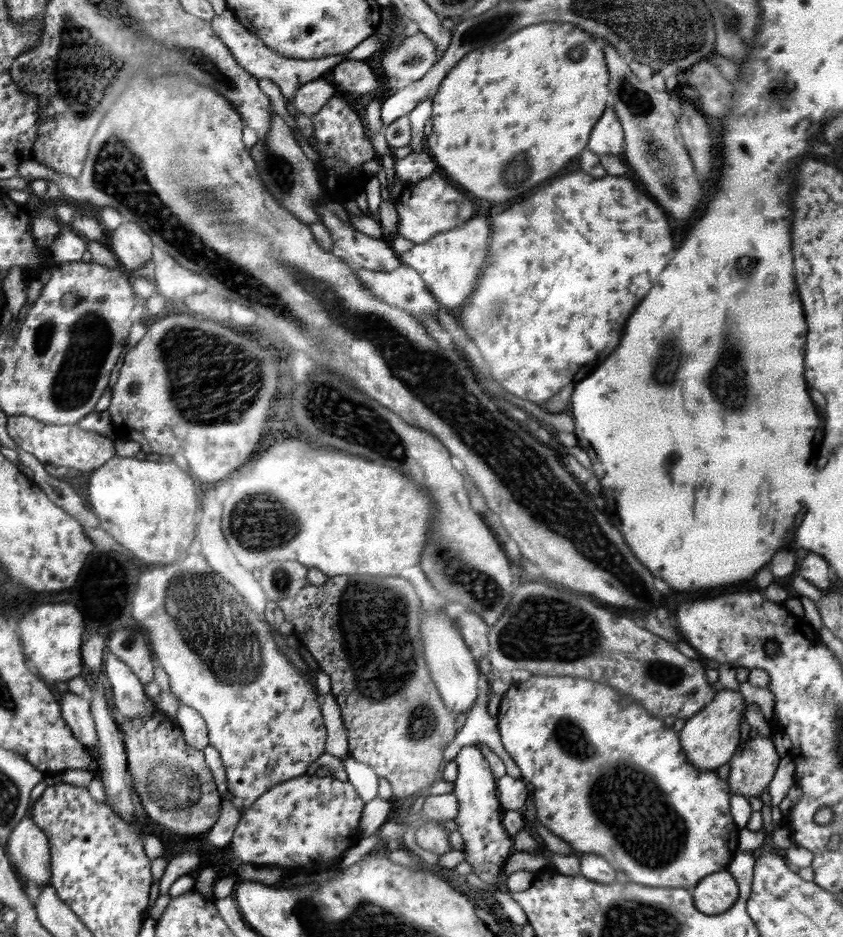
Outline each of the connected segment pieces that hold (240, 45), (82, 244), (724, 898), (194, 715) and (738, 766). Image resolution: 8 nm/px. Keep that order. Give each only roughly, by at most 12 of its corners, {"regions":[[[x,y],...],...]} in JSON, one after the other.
{"regions":[[[227,8],[210,23],[234,60],[269,78],[286,102],[347,59],[295,59],[270,50]],[[62,230],[47,247],[56,264],[88,258],[87,240]],[[713,872],[690,893],[694,907],[721,914],[739,897],[735,877]],[[174,705],[174,721],[185,743],[203,751],[207,724],[191,706]],[[770,738],[739,744],[728,761],[729,795],[768,790],[780,759]]]}

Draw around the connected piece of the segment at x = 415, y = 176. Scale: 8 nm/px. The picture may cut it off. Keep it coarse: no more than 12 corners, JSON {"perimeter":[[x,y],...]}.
{"perimeter":[[426,149],[395,158],[396,180],[420,182],[438,169]]}

